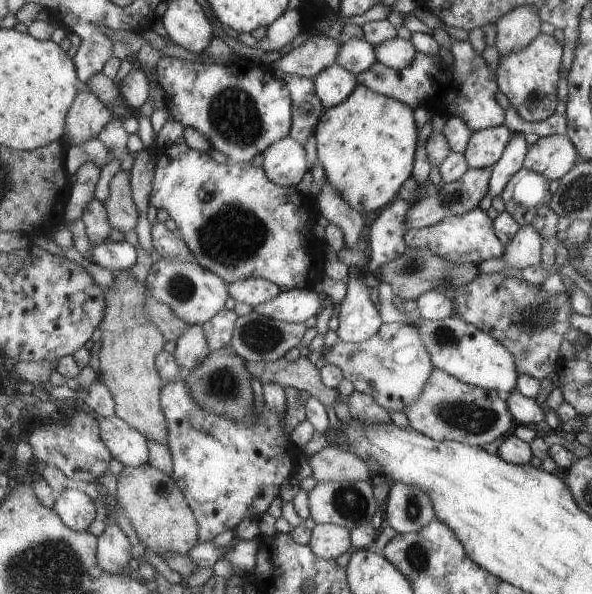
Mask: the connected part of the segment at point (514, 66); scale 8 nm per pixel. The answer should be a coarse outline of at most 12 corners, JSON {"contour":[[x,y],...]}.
{"contour":[[537,35],[500,56],[500,90],[527,122],[559,106],[564,44]]}

